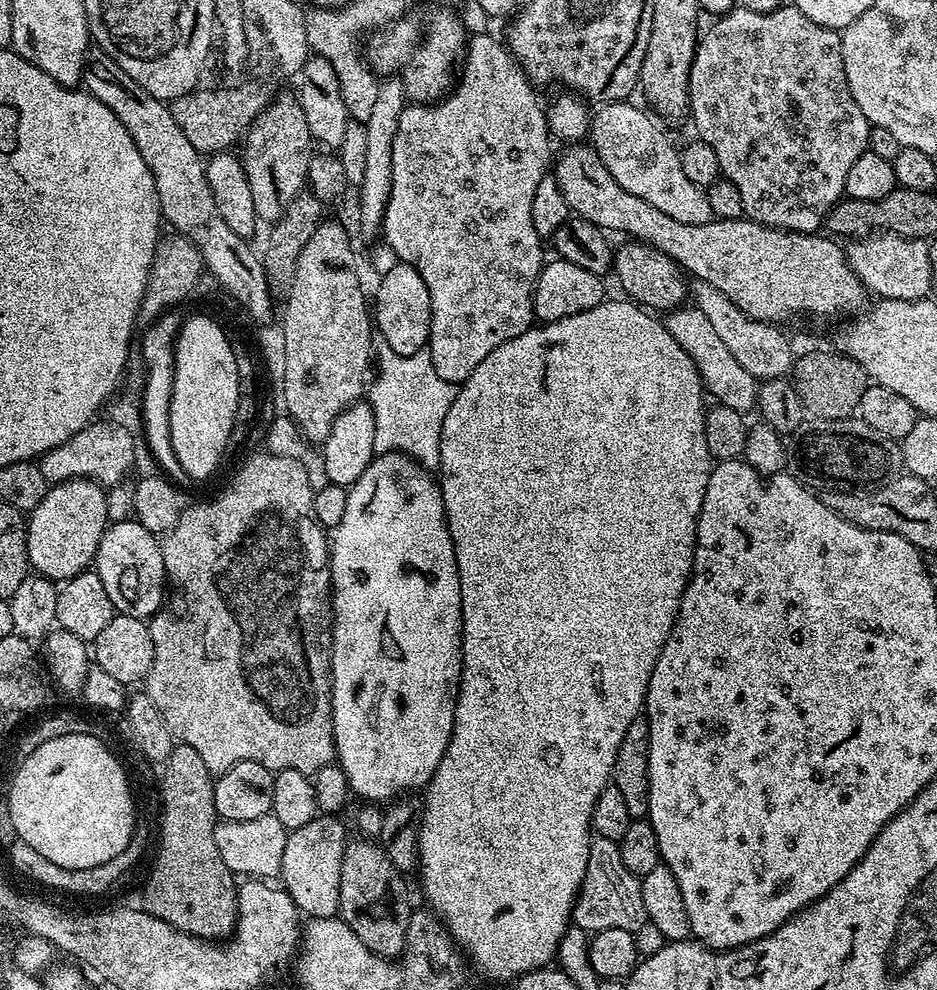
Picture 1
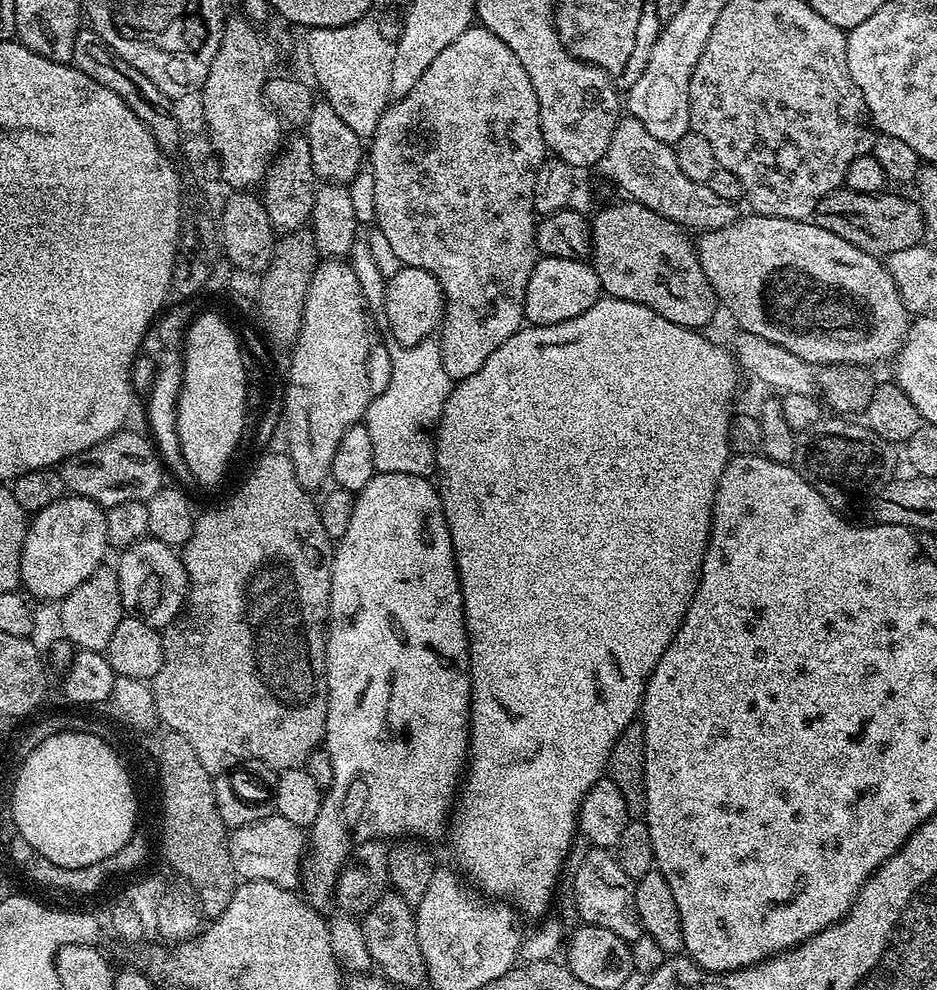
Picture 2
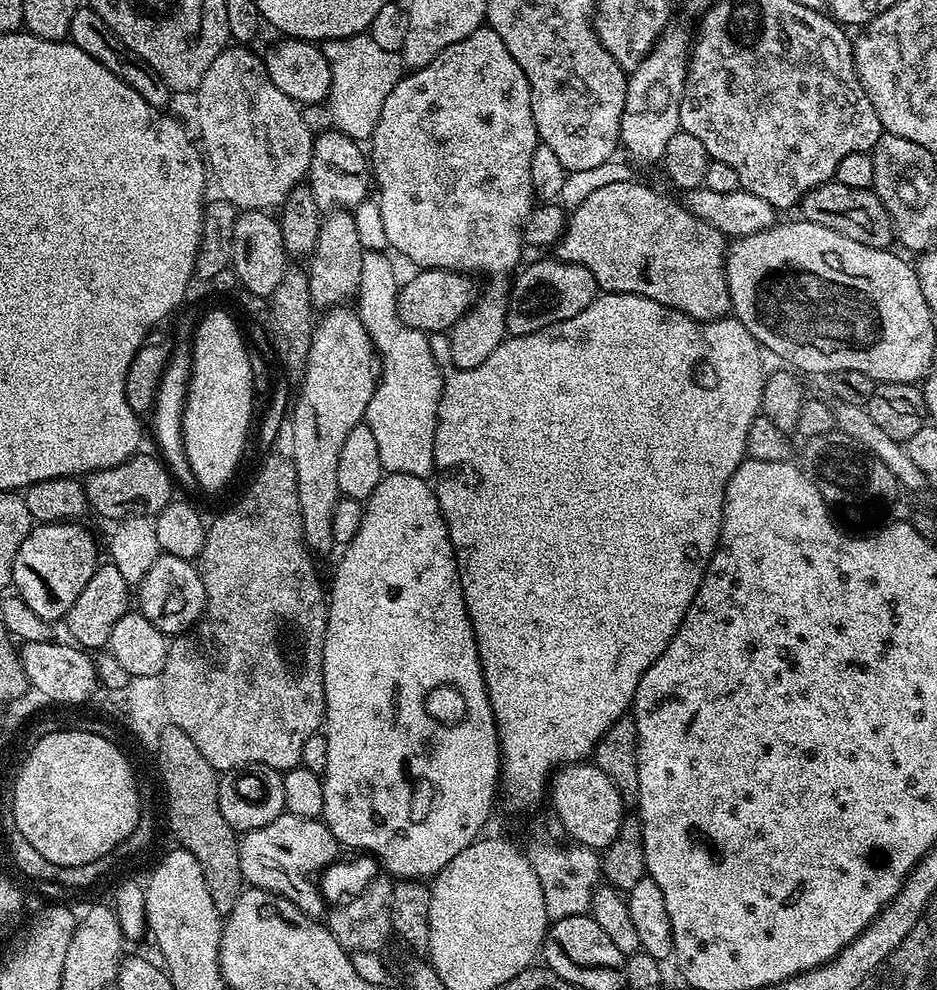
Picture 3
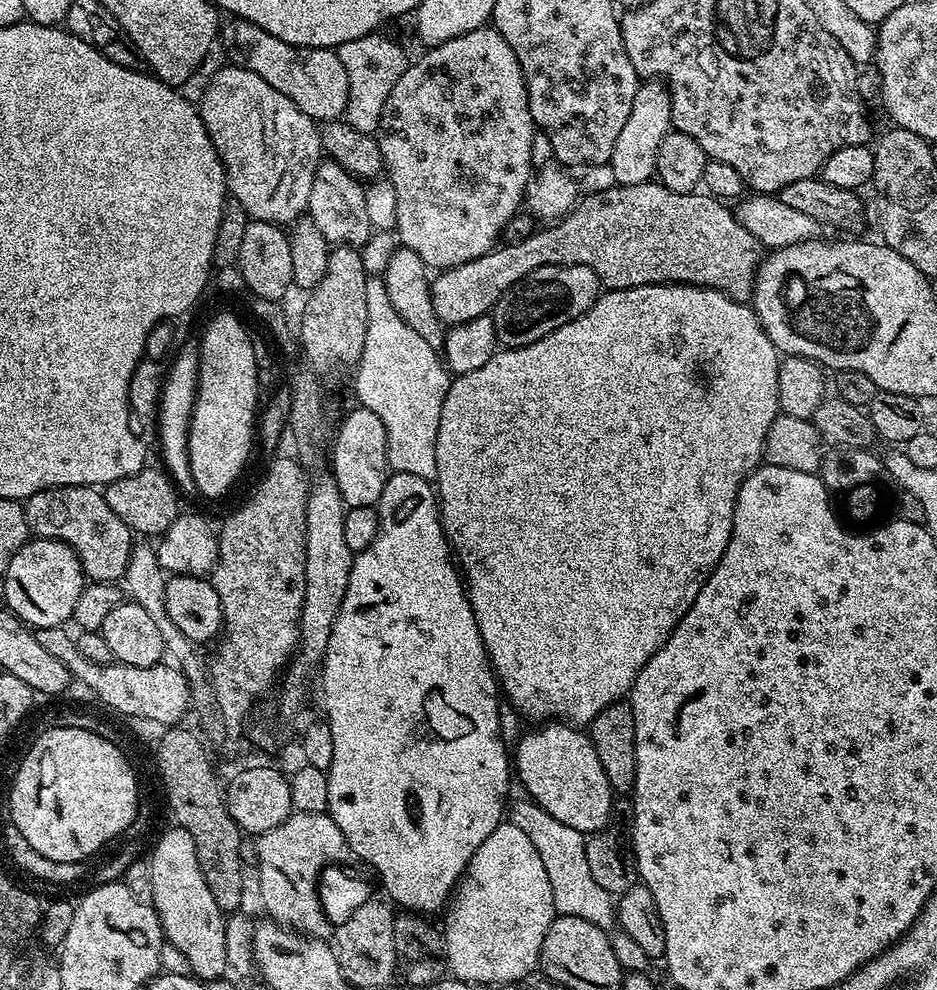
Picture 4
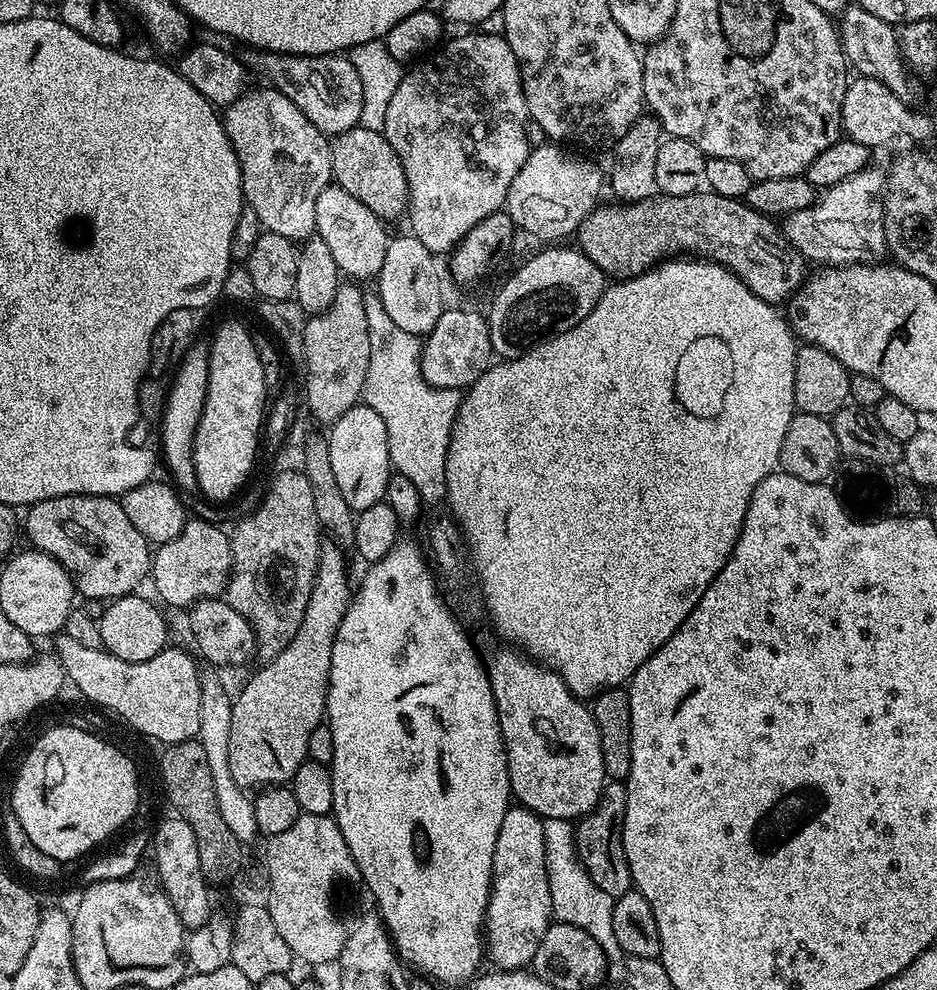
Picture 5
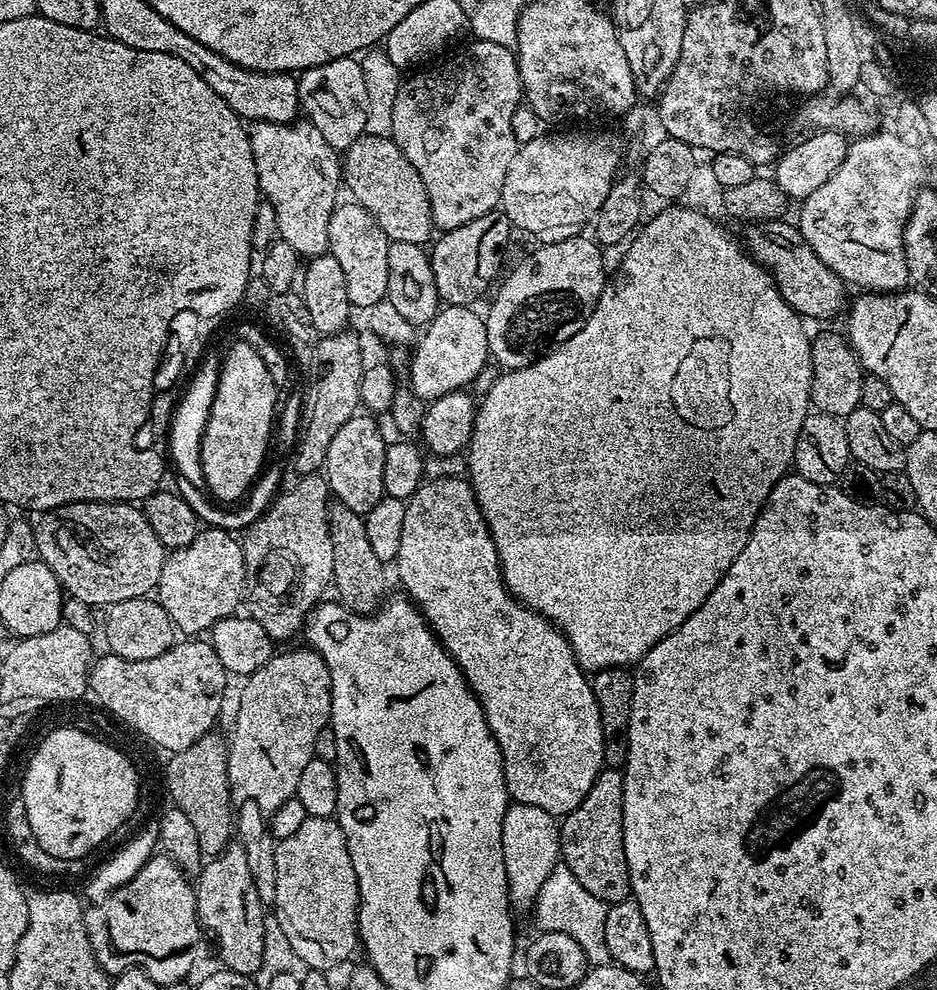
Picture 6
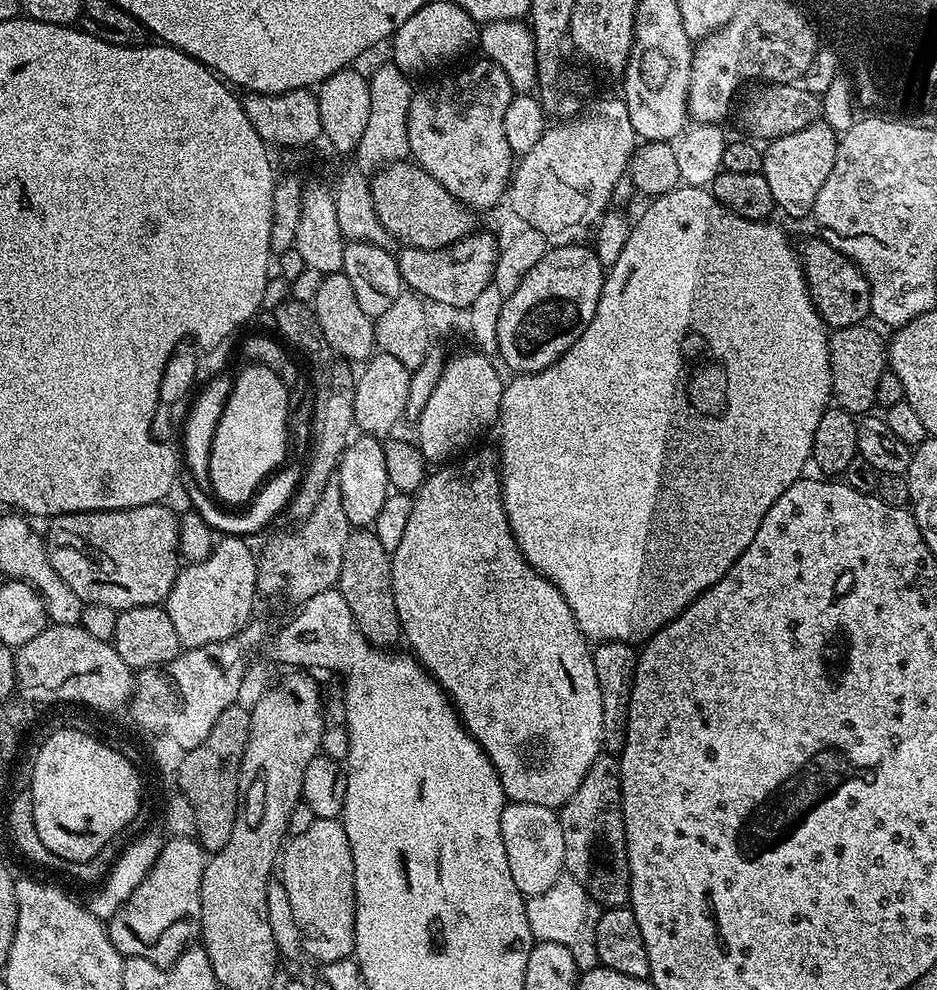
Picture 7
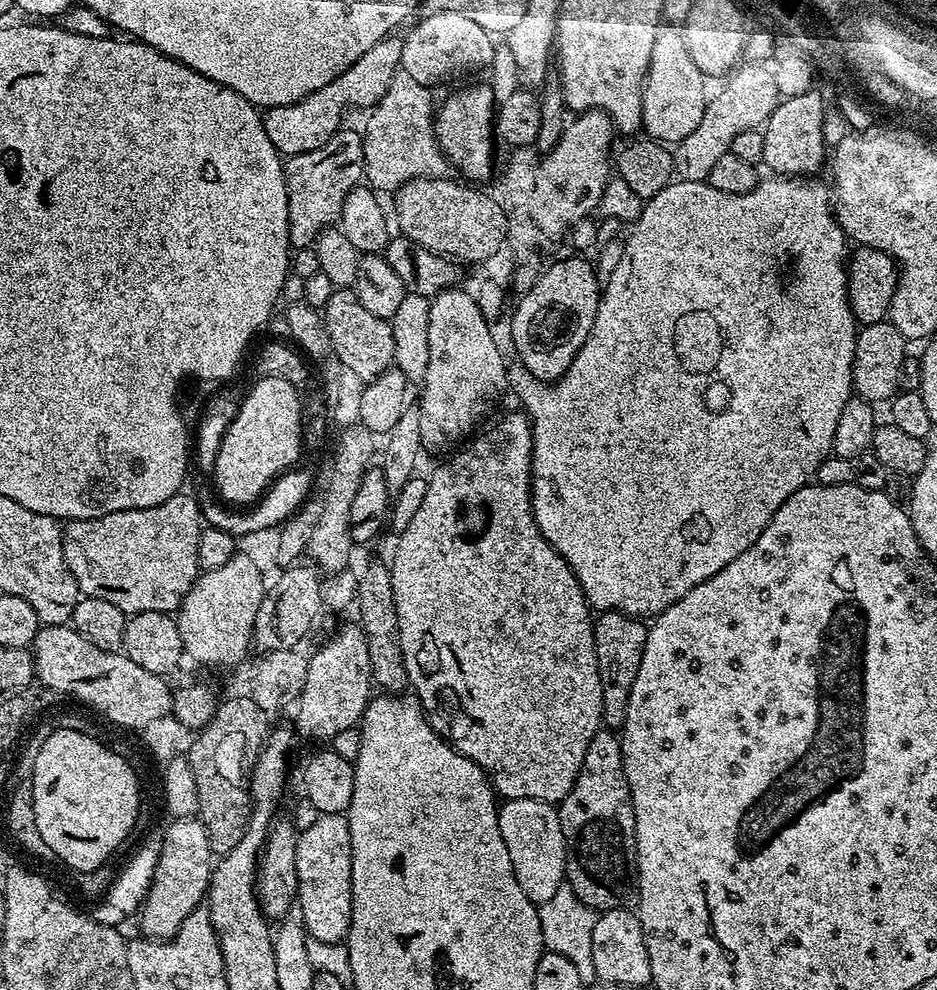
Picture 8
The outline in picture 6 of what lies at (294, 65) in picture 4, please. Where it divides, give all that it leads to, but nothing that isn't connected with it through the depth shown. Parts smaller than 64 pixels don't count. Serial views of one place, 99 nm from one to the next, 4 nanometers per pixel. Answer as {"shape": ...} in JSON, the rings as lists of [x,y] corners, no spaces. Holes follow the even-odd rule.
{"shape":[[[343,56],[322,66],[308,68],[298,78],[301,109],[309,123],[321,131],[322,138],[337,152],[344,152],[365,133],[369,114],[366,78],[359,59]]]}

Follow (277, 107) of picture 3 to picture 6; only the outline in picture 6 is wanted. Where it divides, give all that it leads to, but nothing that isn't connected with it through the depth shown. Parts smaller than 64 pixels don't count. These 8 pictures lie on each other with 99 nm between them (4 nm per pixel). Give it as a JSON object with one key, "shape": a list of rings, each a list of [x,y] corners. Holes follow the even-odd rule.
{"shape":[[[258,120],[251,125],[248,137],[258,170],[260,194],[270,206],[274,206],[280,239],[289,244],[297,256],[311,258],[325,255],[328,252],[330,218],[338,203],[336,195],[342,192],[342,160],[330,143],[322,138],[321,131],[316,130],[312,123],[300,123],[279,124]]]}

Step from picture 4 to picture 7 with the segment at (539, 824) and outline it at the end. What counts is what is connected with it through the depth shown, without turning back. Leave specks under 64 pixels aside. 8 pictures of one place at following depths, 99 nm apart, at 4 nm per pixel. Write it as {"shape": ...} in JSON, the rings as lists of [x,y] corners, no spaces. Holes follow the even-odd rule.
{"shape":[[[561,874],[554,886],[533,891],[524,901],[526,906],[526,922],[530,922],[530,934],[536,942],[558,942],[558,946],[566,946],[574,957],[577,969],[581,973],[600,964],[596,931],[602,905],[574,877]]]}

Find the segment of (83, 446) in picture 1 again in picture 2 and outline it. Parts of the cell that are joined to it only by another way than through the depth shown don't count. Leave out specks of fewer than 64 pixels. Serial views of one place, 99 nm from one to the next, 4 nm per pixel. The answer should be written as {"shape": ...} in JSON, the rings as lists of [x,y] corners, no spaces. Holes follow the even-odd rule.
{"shape":[[[121,430],[119,432],[115,432],[113,436],[111,436],[110,438],[106,438],[102,442],[98,442],[94,446],[90,446],[86,450],[82,450],[78,454],[74,454],[70,459],[64,461],[63,464],[59,465],[58,471],[60,477],[62,478],[62,482],[64,483],[65,489],[67,489],[67,491],[71,493],[71,495],[81,496],[82,498],[90,498],[105,510],[112,508],[114,506],[119,506],[124,502],[142,503],[148,501],[150,498],[154,498],[154,494],[158,494],[158,490],[160,488],[165,487],[166,469],[161,461],[159,451],[157,451],[157,449],[154,447],[153,441],[149,439],[147,435],[144,435],[145,437],[142,435],[143,434],[141,434],[139,431]]]}

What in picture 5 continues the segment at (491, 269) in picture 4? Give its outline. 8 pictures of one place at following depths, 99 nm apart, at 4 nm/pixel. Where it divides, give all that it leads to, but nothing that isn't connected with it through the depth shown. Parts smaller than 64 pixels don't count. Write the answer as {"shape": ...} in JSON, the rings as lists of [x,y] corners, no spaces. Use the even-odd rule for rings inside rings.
{"shape":[[[697,190],[685,196],[655,194],[632,203],[611,203],[605,208],[595,207],[574,233],[580,251],[586,254],[586,258],[590,258],[590,262],[594,262],[594,266],[604,271],[605,277],[617,281],[629,280],[632,276],[649,272],[669,258],[691,254],[729,268],[755,296],[773,306],[780,306],[780,303],[783,305],[795,292],[799,292],[800,285],[806,279],[804,255],[793,248],[783,231],[777,225],[776,228],[772,225],[775,223],[769,217],[754,211],[743,199],[722,198],[716,192]]]}

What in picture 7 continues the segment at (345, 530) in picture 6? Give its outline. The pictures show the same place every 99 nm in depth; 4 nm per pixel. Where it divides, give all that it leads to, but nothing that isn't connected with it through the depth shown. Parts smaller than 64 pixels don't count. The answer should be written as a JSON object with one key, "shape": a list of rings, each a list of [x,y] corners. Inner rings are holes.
{"shape":[[[352,530],[346,538],[346,547],[342,550],[342,570],[338,581],[340,596],[348,607],[351,623],[376,648],[391,649],[401,643],[402,633],[398,606],[394,606],[394,586],[392,585],[392,558],[382,550],[375,531]]]}

